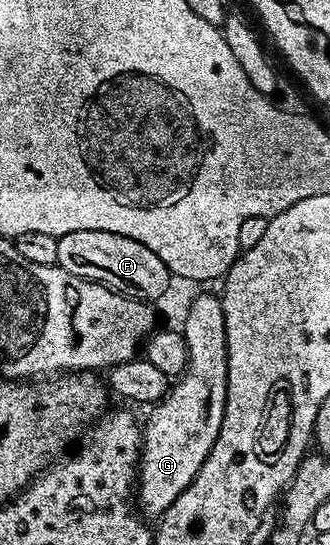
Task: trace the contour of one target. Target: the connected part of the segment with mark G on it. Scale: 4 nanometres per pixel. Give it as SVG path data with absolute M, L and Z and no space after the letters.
M218 295L199 296L187 308L187 317L183 320L181 331L188 350L187 371L168 387L166 396L150 409L151 412L141 424L141 443L139 445L139 467L137 469L137 487L133 500L138 511L147 518L162 516L173 502L197 478L197 470L209 458L213 442L221 430L227 401L227 335L225 334L225 314L223 302Z

